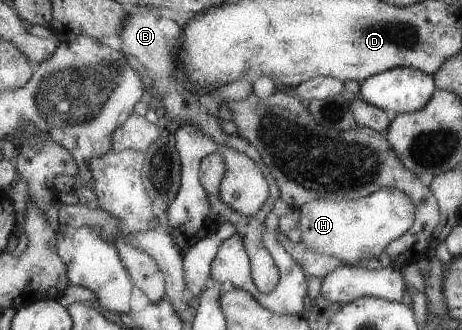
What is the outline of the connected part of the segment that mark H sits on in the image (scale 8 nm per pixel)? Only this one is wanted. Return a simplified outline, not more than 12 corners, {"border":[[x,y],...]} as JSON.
{"border":[[383,188],[298,211],[301,242],[355,266],[414,223],[417,205]]}

